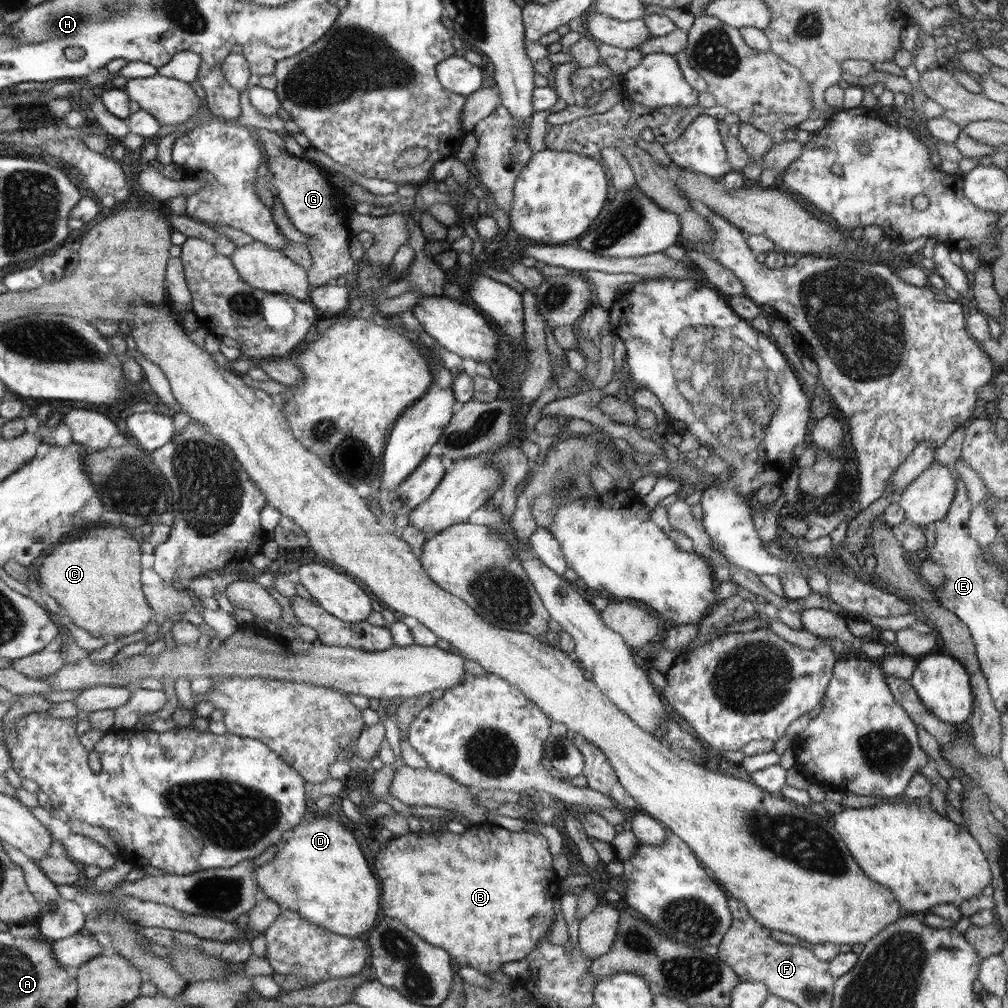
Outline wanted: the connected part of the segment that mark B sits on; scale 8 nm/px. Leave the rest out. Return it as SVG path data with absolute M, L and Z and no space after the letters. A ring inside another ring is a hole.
M481 825L468 826L467 830L461 834L452 833L449 831L440 832L434 831L432 834L424 833L418 835L415 833L408 833L399 837L394 836L386 842L382 842L374 862L376 874L380 876L383 887L383 911L382 916L389 916L396 920L403 921L412 932L418 932L428 944L436 945L438 948L447 949L452 957L455 957L456 962L461 966L470 966L481 972L488 974L489 972L496 972L501 970L500 966L506 962L516 962L516 960L524 960L526 956L530 955L535 950L538 940L546 934L548 926L554 922L556 916L556 898L561 887L561 879L556 876L556 872L552 870L552 854L548 850L548 840L544 838L539 832L526 834L526 830L519 832L510 832L506 828L494 828L494 830L484 830Z

